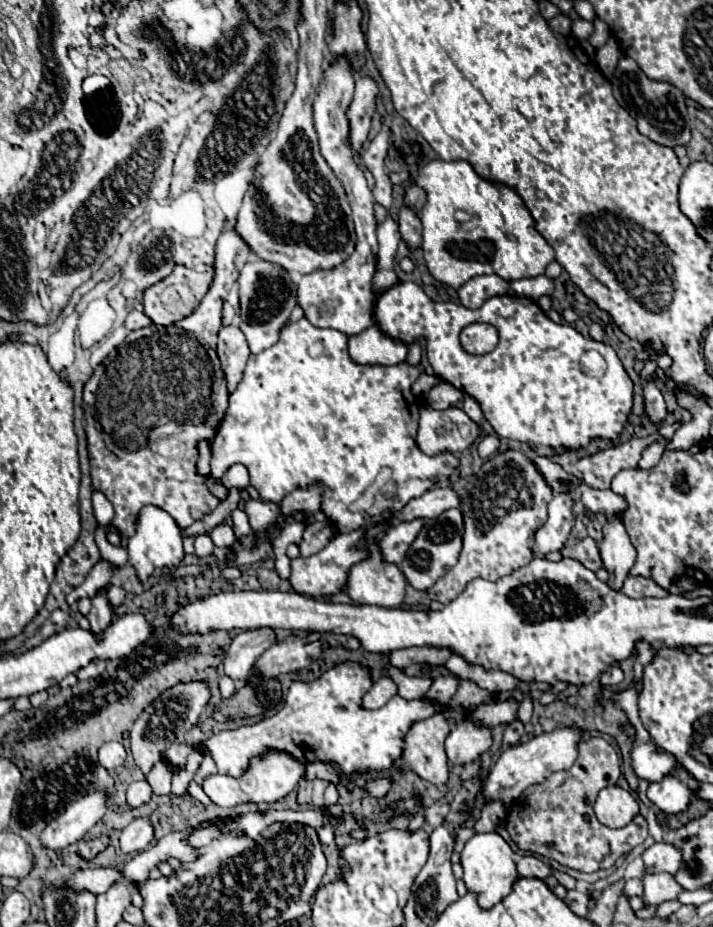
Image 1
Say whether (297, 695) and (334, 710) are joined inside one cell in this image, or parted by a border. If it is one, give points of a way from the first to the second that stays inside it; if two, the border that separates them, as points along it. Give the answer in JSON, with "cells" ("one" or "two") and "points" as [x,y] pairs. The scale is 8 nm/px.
{"cells":"one","points":[[319,708]]}

